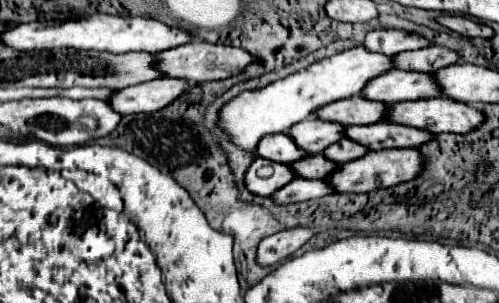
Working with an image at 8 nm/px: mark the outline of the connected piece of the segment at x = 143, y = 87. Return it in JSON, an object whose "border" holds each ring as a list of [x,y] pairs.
{"border":[[[153,79],[147,83],[139,83],[133,87],[117,89],[109,97],[109,105],[121,113],[145,113],[145,111],[157,111],[165,107],[165,103],[171,103],[185,91],[183,79]]]}

